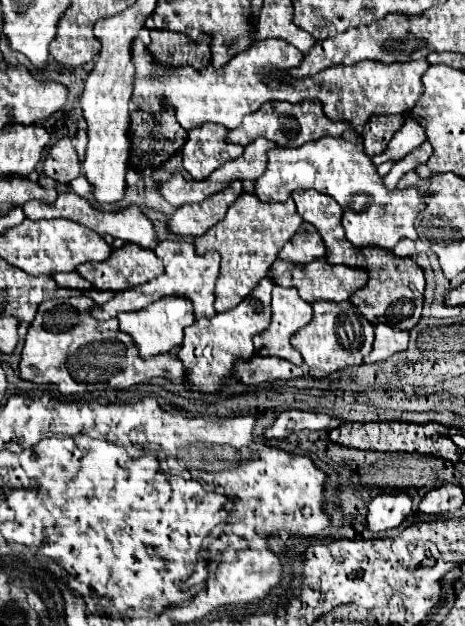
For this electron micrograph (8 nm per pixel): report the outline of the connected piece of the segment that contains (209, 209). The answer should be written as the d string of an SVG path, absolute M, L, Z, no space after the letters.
M231 182L231 186L223 188L219 194L211 198L205 198L199 204L181 206L169 218L167 228L173 234L181 236L201 236L225 216L229 204L233 204L241 192L243 192L241 182Z

